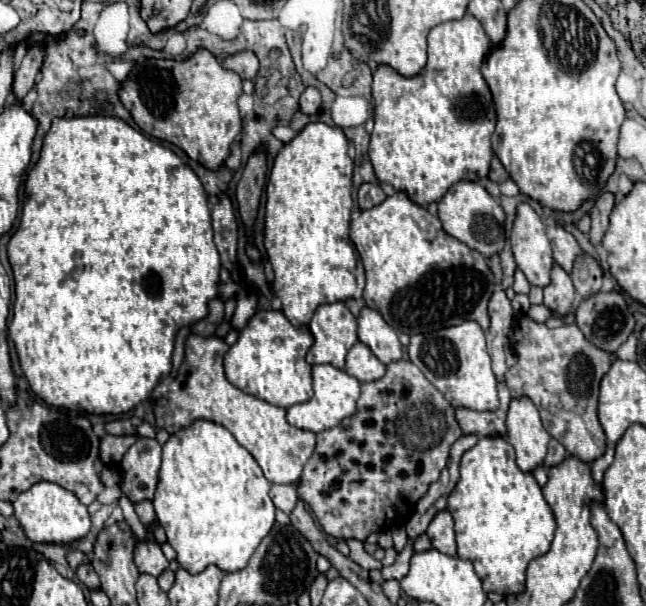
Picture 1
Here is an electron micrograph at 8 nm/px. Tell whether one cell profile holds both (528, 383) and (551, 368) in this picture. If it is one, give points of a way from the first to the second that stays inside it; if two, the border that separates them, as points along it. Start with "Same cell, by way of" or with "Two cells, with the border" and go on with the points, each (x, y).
Same cell, by way of (535, 373)

